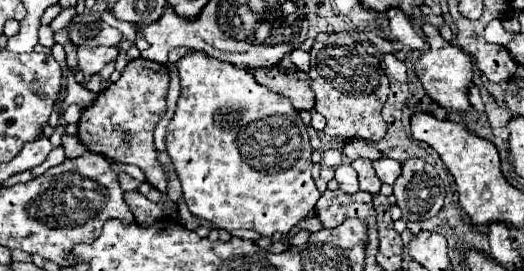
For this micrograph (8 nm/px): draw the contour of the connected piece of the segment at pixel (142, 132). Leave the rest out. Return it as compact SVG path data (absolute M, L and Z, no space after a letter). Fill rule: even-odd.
M132 59L122 71L120 81L112 83L108 89L100 91L94 105L84 109L82 119L78 123L78 137L84 147L92 153L100 153L110 157L114 163L136 165L146 175L146 181L154 185L158 191L166 191L166 171L158 163L158 155L154 149L154 127L166 113L166 95L168 95L170 71L166 65L148 61L148 59ZM124 133L132 135L132 141L124 141Z

